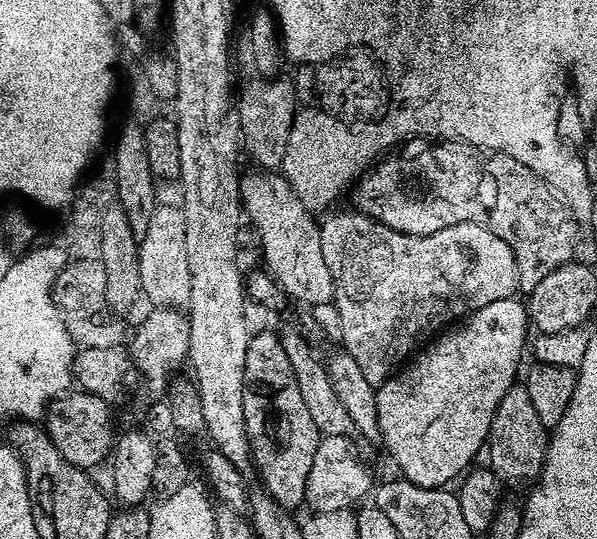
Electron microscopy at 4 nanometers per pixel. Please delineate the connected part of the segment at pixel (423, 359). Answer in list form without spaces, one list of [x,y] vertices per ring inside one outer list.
[[[517,297],[505,298],[480,308],[457,328],[447,329],[441,337],[431,341],[409,365],[377,387],[376,412],[382,433],[381,445],[386,446],[391,460],[402,469],[401,477],[405,481],[429,490],[449,487],[450,481],[454,477],[457,479],[481,450],[483,453],[496,408],[515,385],[522,353],[528,350],[526,329],[529,331],[532,323],[527,307],[518,301]]]

